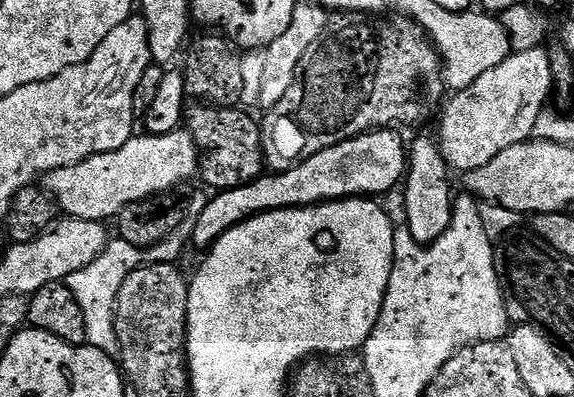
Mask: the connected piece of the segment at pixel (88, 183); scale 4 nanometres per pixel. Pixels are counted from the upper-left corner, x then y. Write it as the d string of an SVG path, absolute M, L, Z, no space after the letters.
M186 131L167 133L166 135L133 135L118 151L106 151L86 159L82 163L74 163L70 167L62 167L50 171L42 181L56 202L59 212L68 217L77 217L87 221L102 221L105 223L119 218L120 213L130 207L130 203L141 201L147 197L157 197L159 193L167 193L188 183L191 177L198 173L198 154L194 139Z

